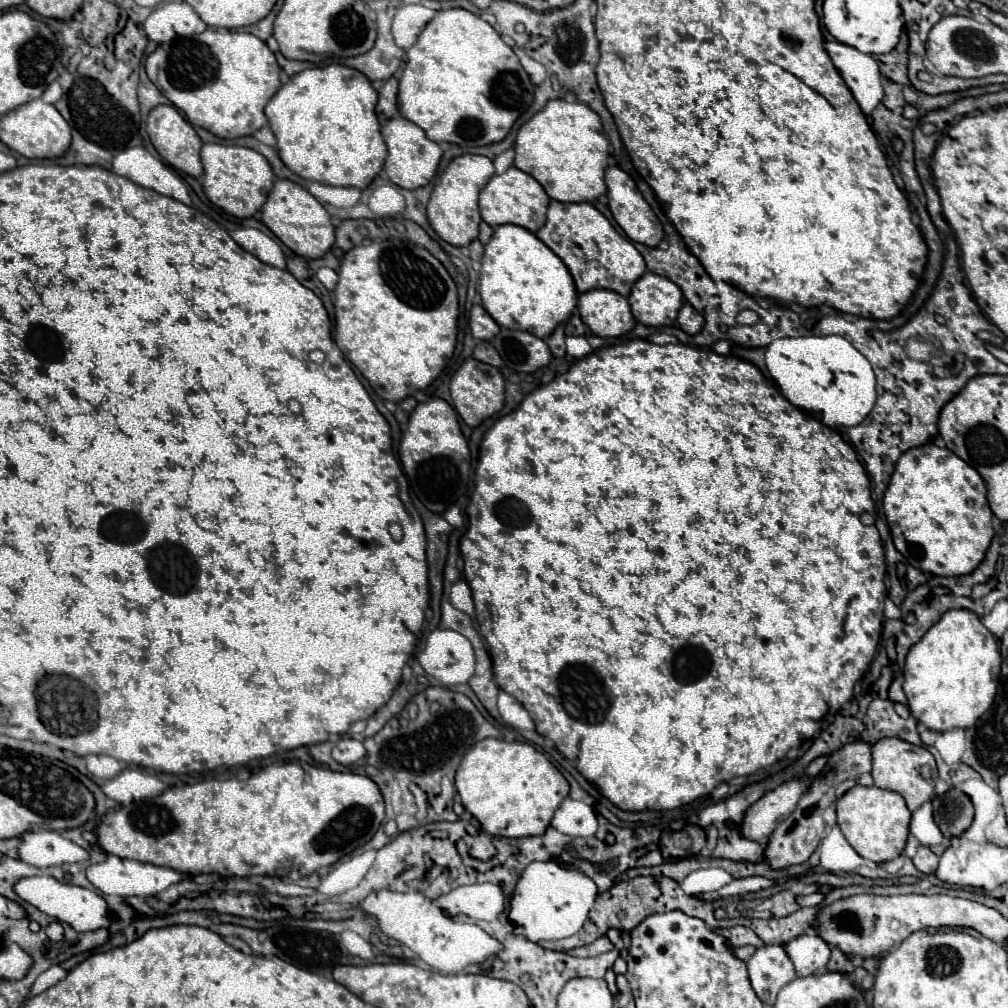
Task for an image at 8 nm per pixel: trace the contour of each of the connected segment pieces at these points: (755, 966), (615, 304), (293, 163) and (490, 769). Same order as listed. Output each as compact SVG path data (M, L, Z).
M764 945L746 961L754 993L764 1005L774 1005L778 991L796 979L794 965L782 947Z
M606 289L580 293L578 311L588 329L598 337L620 337L636 325L626 297Z
M344 65L314 67L294 75L266 105L282 163L298 177L334 187L366 189L386 157L386 143L374 113L378 95L370 81Z
M488 737L478 741L462 759L456 771L456 791L462 799L462 805L472 817L480 821L484 833L494 837L528 837L544 835L550 819L564 797L568 797L570 785L564 775L530 743L508 743L503 739Z

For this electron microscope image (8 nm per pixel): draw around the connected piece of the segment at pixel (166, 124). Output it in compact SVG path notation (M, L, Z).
M158 105L150 111L148 115L148 125L146 131L150 135L150 141L154 145L154 149L160 153L160 157L172 165L174 169L192 175L192 177L200 177L202 175L202 161L200 161L200 149L202 149L202 141L196 135L196 131L192 129L192 125L172 107L172 105Z

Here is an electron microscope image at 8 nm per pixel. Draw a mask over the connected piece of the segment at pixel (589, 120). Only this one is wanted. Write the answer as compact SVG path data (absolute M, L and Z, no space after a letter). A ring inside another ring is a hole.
M554 99L518 129L514 165L532 175L550 199L560 203L586 203L606 193L604 171L608 167L608 149L600 117L588 105Z

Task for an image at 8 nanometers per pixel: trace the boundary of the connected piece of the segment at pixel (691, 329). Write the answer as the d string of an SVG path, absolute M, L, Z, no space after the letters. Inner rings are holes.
M686 303L678 313L678 325L684 333L696 335L696 333L700 333L700 329L704 325L704 317L696 309L692 309L692 305Z

